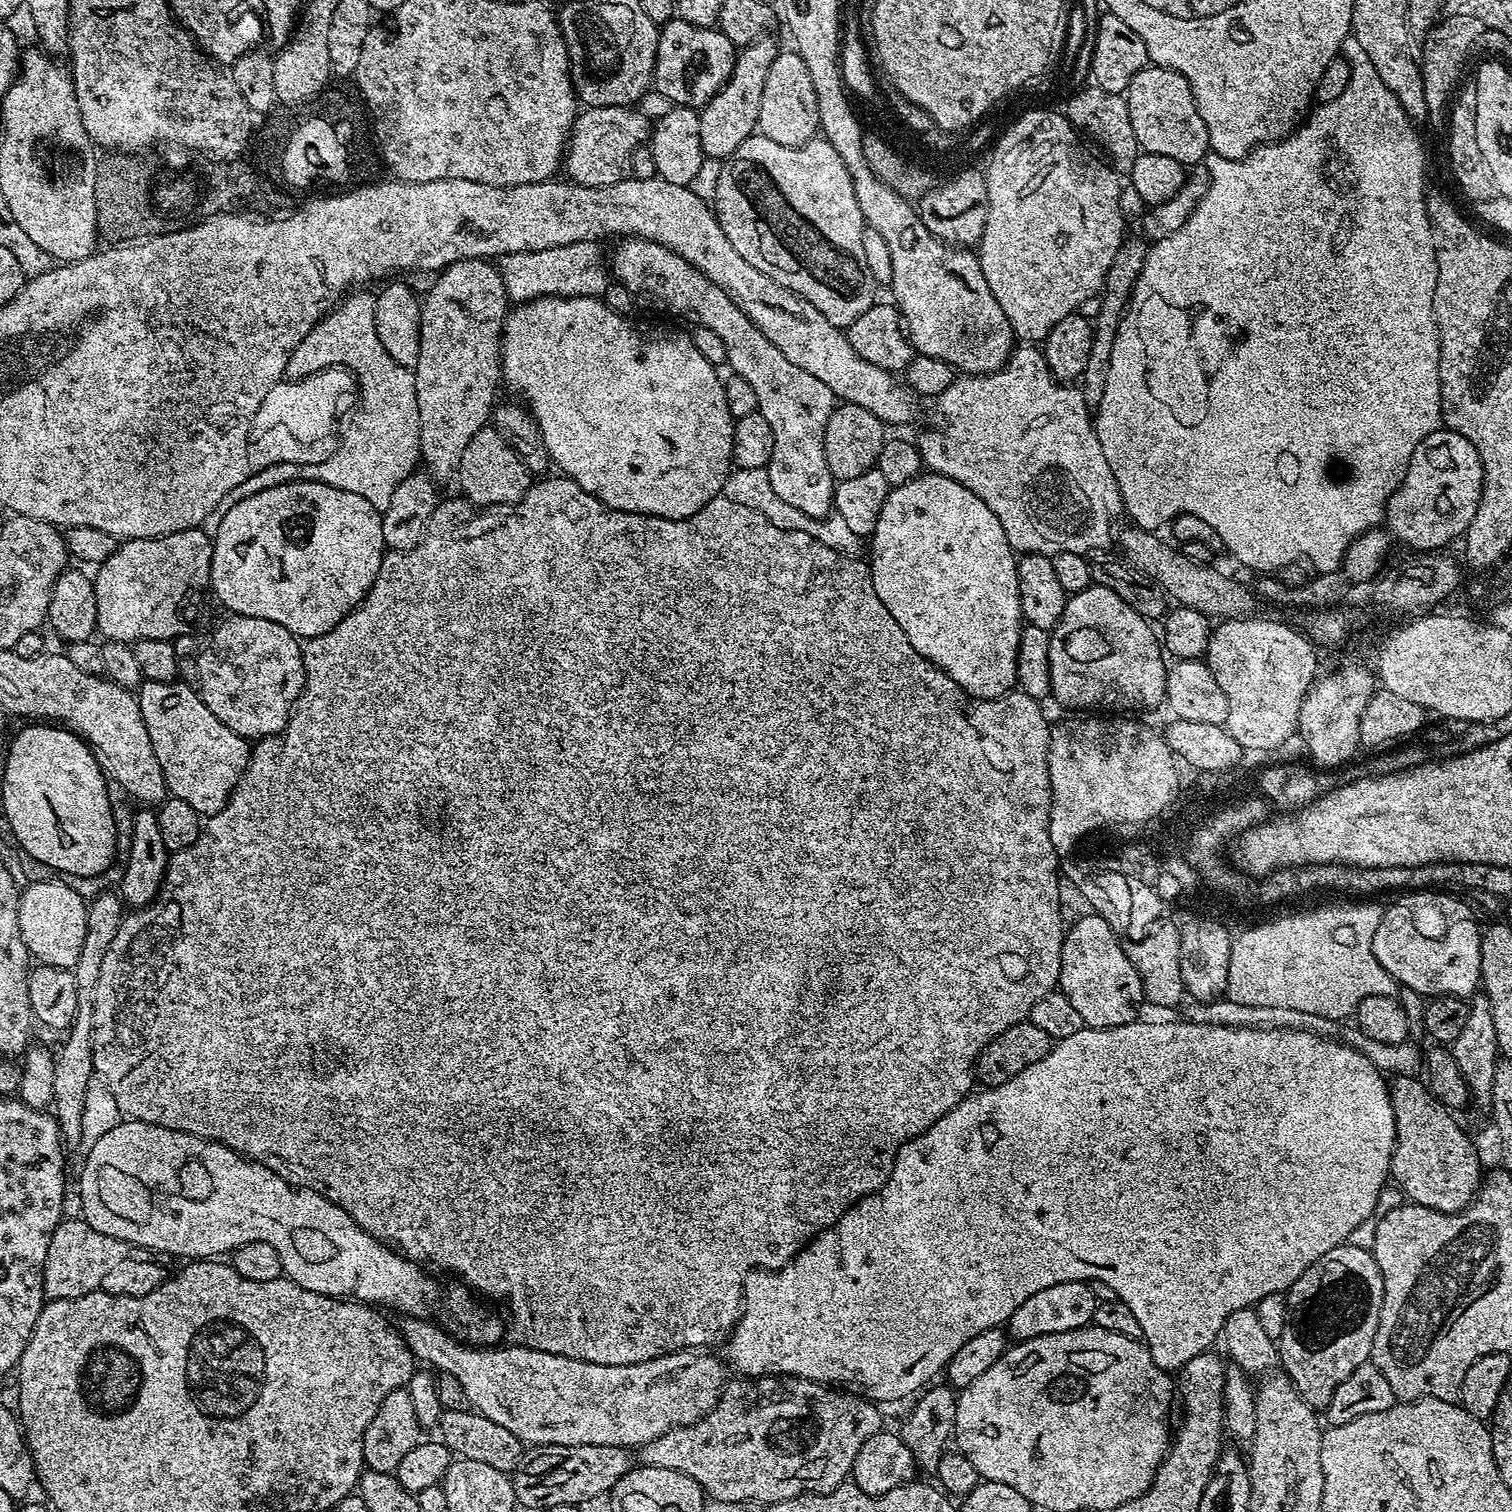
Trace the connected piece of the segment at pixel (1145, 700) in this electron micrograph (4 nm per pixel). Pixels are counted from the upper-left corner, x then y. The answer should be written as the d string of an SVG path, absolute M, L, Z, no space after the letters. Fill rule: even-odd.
M1093 586L1082 590L1081 592L1071 593L1066 602L1066 606L1062 610L1062 618L1057 622L1056 627L1050 632L1050 696L1054 701L1057 700L1064 708L1072 708L1068 710L1107 710L1112 714L1144 714L1147 708L1156 708L1165 703L1164 695L1166 694L1166 678L1168 677L1168 664L1166 663L1165 653L1162 651L1161 641L1152 633L1153 625L1145 620L1143 616L1139 616L1132 607L1126 602L1122 602L1122 598L1118 598L1118 594L1114 594L1114 590L1103 586Z

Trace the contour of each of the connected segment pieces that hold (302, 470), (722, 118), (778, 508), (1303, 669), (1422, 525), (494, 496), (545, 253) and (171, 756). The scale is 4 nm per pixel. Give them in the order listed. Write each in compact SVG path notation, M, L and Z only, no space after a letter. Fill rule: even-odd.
M376 356L360 360L359 376L364 376L364 387L358 390L358 403L347 421L352 425L352 432L348 432L348 440L344 440L344 452L340 452L336 460L328 460L328 464L277 464L275 468L255 469L210 510L202 525L207 536L215 537L222 518L226 518L227 512L238 506L242 498L270 486L287 484L289 480L317 480L338 490L350 490L350 494L359 494L370 506L384 513L386 506L390 506L390 498L394 498L394 490L417 471L421 459L416 378L413 369L402 367L394 358L376 360Z
M761 38L752 44L743 45L737 51L732 77L724 83L722 90L710 98L710 102L699 109L700 137L705 157L727 161L735 156L738 146L746 142L757 131L762 110L762 90L766 86L766 74L778 55L778 47L769 38Z
M733 467L724 483L723 496L730 498L730 502L738 502L741 506L750 506L750 510L758 510L758 514L770 518L774 526L782 526L782 530L798 530L811 532L812 539L830 546L830 550L843 552L845 556L856 556L859 553L862 538L850 530L850 525L838 515L832 514L827 518L817 518L810 514L802 514L802 510L790 506L786 498L782 498L774 486L770 486L770 474L767 468L738 468Z
M1260 614L1243 616L1237 620L1222 620L1213 627L1208 643L1206 663L1218 687L1226 694L1226 722L1230 738L1249 753L1272 752L1280 748L1291 736L1297 735L1300 711L1306 694L1317 679L1317 645L1303 631L1295 632L1280 620L1263 620Z
M1441 426L1437 432L1430 434L1414 450L1410 458L1410 466L1404 475L1404 481L1388 500L1386 509L1386 525L1408 548L1417 548L1420 554L1432 554L1437 550L1444 550L1451 540L1459 541L1468 531L1470 522L1474 522L1474 514L1478 514L1478 502L1482 498L1484 489L1484 471L1482 462L1478 458L1478 450L1462 438L1462 434L1452 432Z
M486 426L470 438L466 450L462 450L462 462L458 473L460 488L468 495L472 504L481 504L488 508L491 504L514 506L534 483L534 477L524 466L523 460L514 451L512 445L495 426Z
M591 240L574 242L570 246L554 246L550 250L534 250L519 252L499 257L498 267L504 276L504 285L509 301L516 304L527 304L529 300L537 300L539 296L595 296L603 297L610 281L610 268L606 256L600 253L601 245Z
M145 680L138 689L138 699L142 722L146 722L146 734L150 734L168 792L194 806L201 817L222 810L248 765L249 741L218 722L202 702L199 691L188 684Z

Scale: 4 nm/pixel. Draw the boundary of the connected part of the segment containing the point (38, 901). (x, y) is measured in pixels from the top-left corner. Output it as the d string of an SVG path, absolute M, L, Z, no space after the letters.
M40 880L20 893L18 922L21 936L33 961L46 966L58 966L72 970L82 952L87 934L88 904L68 884L56 880Z

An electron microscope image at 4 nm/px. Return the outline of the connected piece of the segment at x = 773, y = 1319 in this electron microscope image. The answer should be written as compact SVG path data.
M1187 1018L1181 1020L1160 1020L1157 1024L1140 1024L1133 1022L1126 1026L1114 1026L1113 1028L1089 1028L1084 1027L1078 1030L1078 1034L1070 1034L1070 1038L1062 1038L1055 1041L1046 1054L1046 1058L1041 1058L1039 1062L1034 1062L1034 1066L1026 1066L1022 1074L1014 1074L1010 1082L1002 1082L1002 1086L993 1088L981 1087L964 1097L958 1106L954 1106L934 1126L930 1126L920 1136L907 1140L900 1153L896 1156L896 1161L892 1167L890 1178L882 1185L880 1191L875 1196L868 1196L864 1200L848 1208L842 1214L842 1218L837 1222L836 1227L820 1232L814 1237L808 1247L803 1248L785 1268L779 1270L757 1270L749 1274L744 1283L744 1306L740 1313L740 1321L732 1329L727 1341L728 1347L727 1363L737 1368L739 1375L744 1378L751 1377L777 1377L782 1376L800 1376L802 1379L810 1379L816 1383L827 1386L835 1386L837 1389L847 1390L856 1393L859 1397L881 1402L880 1400L904 1400L908 1395L919 1393L936 1375L943 1373L948 1367L950 1358L970 1342L970 1338L978 1338L982 1330L990 1330L1007 1325L1008 1320L1026 1302L1026 1298L1031 1298L1038 1294L1038 1290L1046 1290L1046 1286L1058 1286L1058 1282L1074 1282L1075 1280L1097 1280L1106 1282L1114 1290L1117 1300L1126 1302L1130 1306L1134 1318L1138 1318L1140 1327L1140 1336L1143 1343L1148 1345L1148 1352L1154 1358L1155 1362L1164 1372L1169 1374L1183 1369L1190 1358L1198 1354L1209 1351L1213 1347L1212 1343L1217 1343L1221 1335L1226 1318L1233 1314L1234 1310L1251 1308L1266 1294L1275 1292L1287 1293L1298 1278L1306 1269L1318 1262L1322 1254L1334 1250L1340 1244L1345 1243L1351 1237L1352 1231L1359 1224L1365 1223L1376 1211L1376 1203L1381 1193L1385 1191L1386 1185L1390 1180L1390 1169L1392 1167L1392 1151L1396 1141L1396 1119L1394 1118L1394 1106L1390 1102L1388 1093L1390 1084L1386 1079L1385 1073L1375 1068L1374 1063L1369 1058L1364 1058L1358 1054L1348 1044L1342 1044L1335 1038L1321 1038L1312 1032L1303 1032L1302 1030L1290 1030L1289 1028L1227 1028L1226 1026L1210 1026L1209 1024L1193 1024Z

